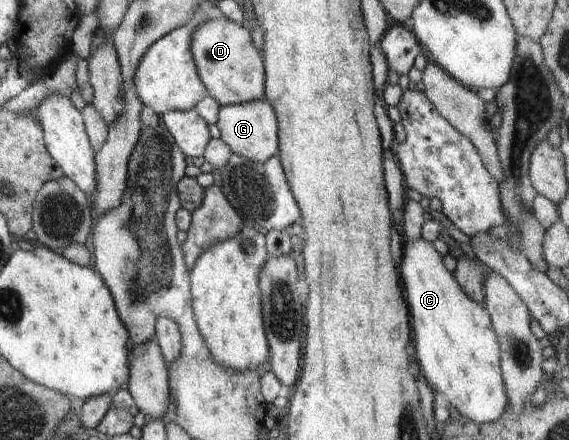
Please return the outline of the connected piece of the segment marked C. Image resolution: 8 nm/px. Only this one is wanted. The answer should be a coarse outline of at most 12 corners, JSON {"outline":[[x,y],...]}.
{"outline":[[427,240],[399,266],[427,386],[491,424],[499,340]]}

